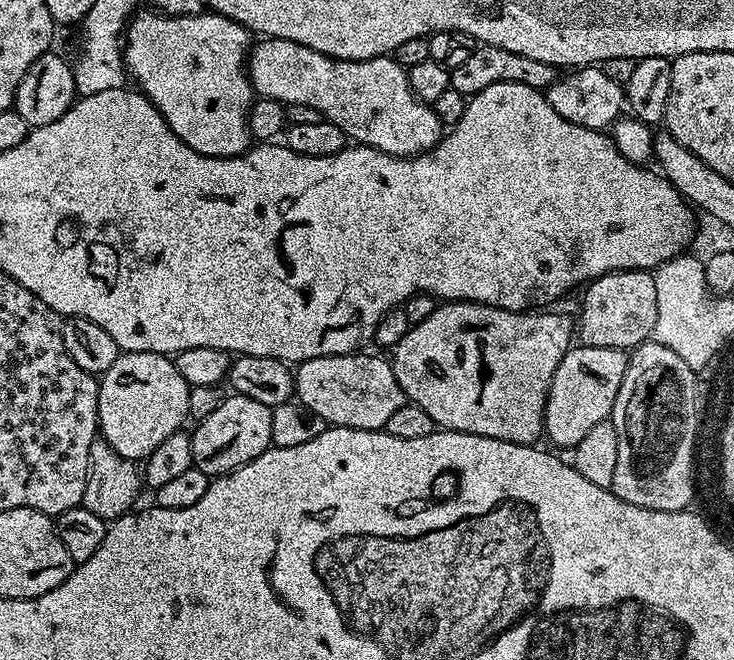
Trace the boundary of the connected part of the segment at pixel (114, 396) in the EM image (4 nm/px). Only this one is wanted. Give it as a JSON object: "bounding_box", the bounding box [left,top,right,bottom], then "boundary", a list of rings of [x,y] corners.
{"bounding_box":[98,351,190,461],"boundary":[[[121,351],[119,358],[99,377],[100,393],[98,394],[98,425],[99,435],[122,454],[122,458],[143,461],[170,434],[181,431],[185,427],[184,420],[189,419],[188,394],[190,385],[182,374],[178,374],[175,359],[163,352],[125,352]]]}

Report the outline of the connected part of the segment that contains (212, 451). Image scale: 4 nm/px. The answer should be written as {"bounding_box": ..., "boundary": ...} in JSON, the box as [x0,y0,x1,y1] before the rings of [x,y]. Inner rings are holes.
{"bounding_box":[191,394,272,478],"boundary":[[[228,394],[221,399],[219,406],[206,418],[202,418],[195,425],[196,429],[191,429],[192,437],[192,463],[195,468],[202,470],[209,478],[225,476],[228,472],[233,472],[236,468],[241,468],[246,462],[258,458],[271,445],[270,438],[270,418],[272,409],[266,407],[262,402],[254,402],[254,398]]]}

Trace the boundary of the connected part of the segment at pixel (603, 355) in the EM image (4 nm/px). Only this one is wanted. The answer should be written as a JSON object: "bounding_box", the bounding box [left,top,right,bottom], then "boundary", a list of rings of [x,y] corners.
{"bounding_box":[544,344,629,450],"boundary":[[[585,344],[569,347],[562,362],[558,362],[558,370],[554,370],[548,401],[544,403],[544,436],[558,447],[572,450],[590,434],[590,430],[594,430],[594,426],[598,426],[598,422],[609,419],[629,359],[629,353],[623,348]]]}

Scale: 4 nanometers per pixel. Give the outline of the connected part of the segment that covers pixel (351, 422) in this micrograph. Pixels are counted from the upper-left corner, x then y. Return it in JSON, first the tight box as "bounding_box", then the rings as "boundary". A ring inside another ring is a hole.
{"bounding_box":[295,351,406,432],"boundary":[[[367,351],[353,352],[351,356],[319,356],[299,361],[295,369],[295,399],[305,404],[314,414],[322,414],[329,426],[338,428],[361,428],[367,432],[387,429],[394,410],[406,403],[402,386],[398,386],[398,378],[394,378],[391,359],[380,356],[367,356]]]}

